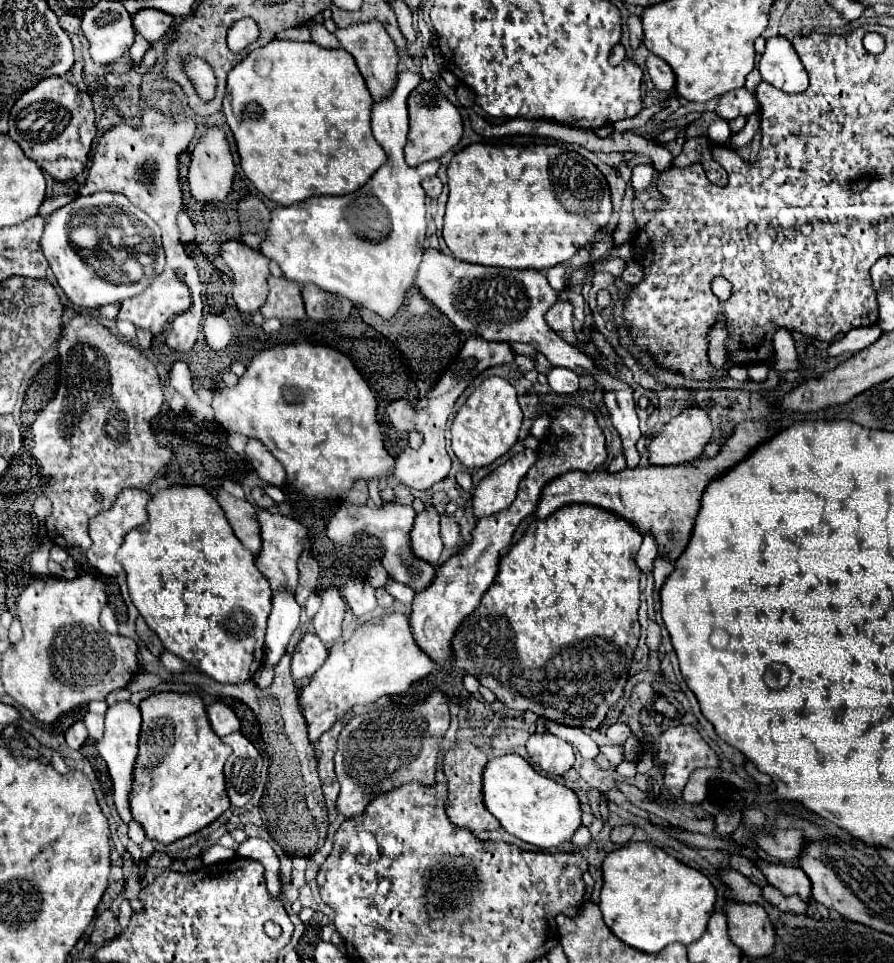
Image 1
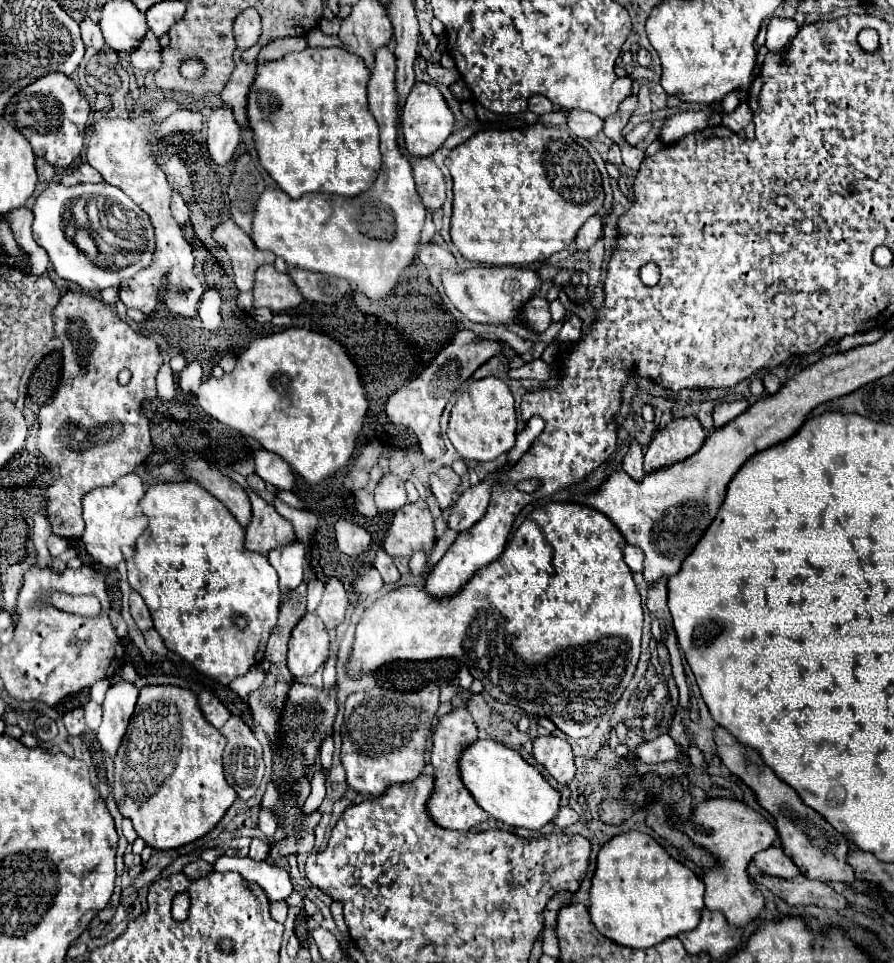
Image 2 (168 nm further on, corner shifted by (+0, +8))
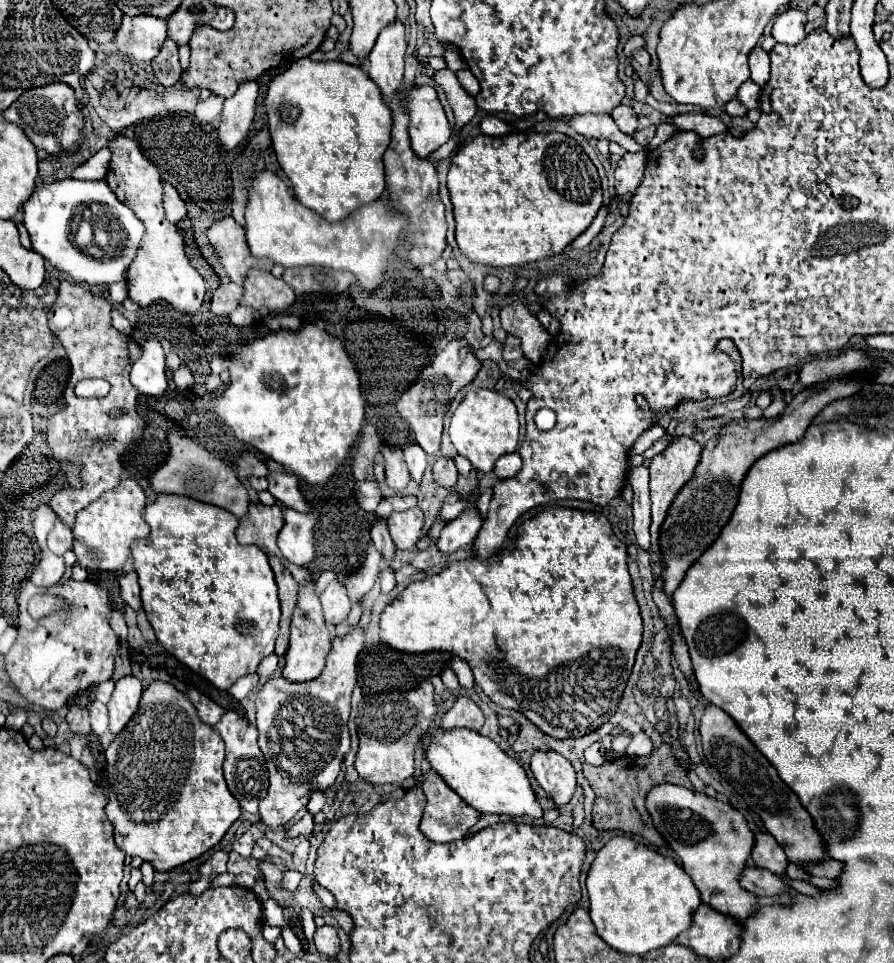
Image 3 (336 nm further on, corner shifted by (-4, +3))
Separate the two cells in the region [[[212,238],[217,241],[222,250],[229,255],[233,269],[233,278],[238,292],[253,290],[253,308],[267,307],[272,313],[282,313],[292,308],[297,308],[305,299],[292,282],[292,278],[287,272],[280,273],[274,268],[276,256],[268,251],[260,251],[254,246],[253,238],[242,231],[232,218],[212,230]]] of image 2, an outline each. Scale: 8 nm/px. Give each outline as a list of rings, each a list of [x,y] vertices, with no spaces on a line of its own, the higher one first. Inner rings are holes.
[[[232,218],[216,225],[212,230],[212,238],[229,255],[238,292],[253,290],[258,267],[273,264],[276,259],[271,252],[258,250],[253,238],[242,231]]]
[[[273,264],[258,267],[253,286],[253,308],[267,307],[272,313],[282,313],[303,303],[300,291],[287,272],[280,273]]]

